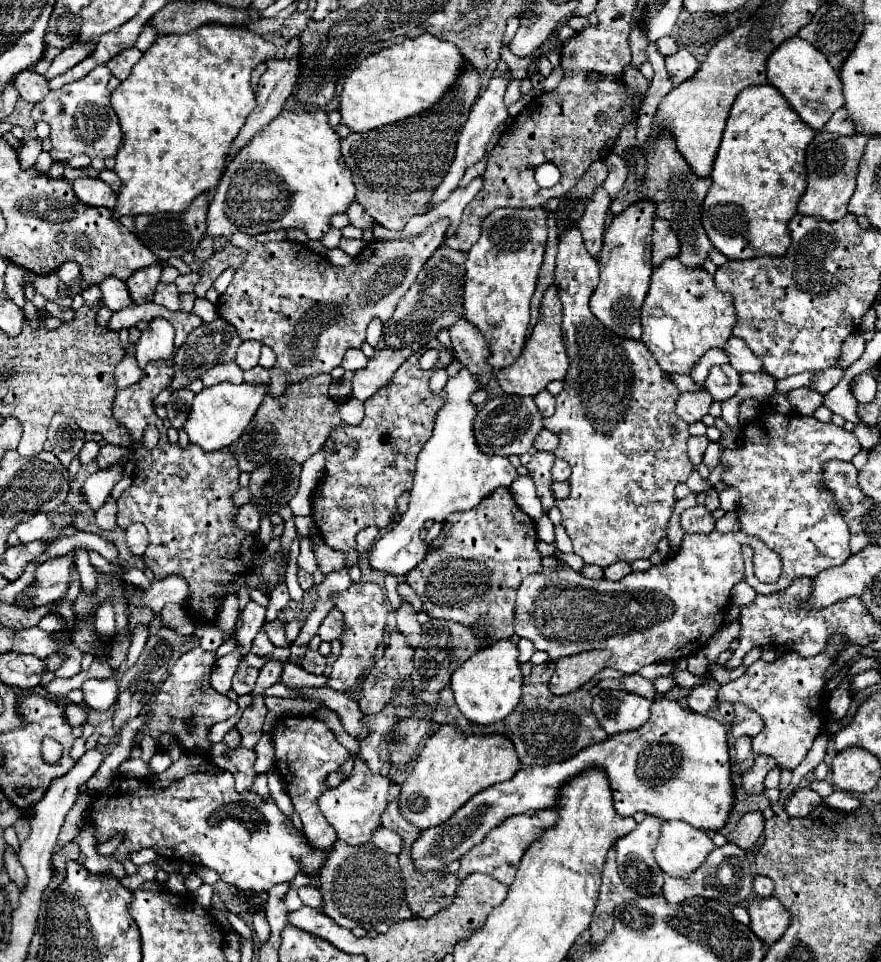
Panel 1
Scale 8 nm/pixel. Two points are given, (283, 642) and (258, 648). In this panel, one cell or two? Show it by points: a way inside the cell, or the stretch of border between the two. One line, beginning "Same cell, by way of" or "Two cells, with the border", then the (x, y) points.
Two cells, with the border (262, 629), (264, 629), (267, 632), (270, 642), (272, 642), (272, 644), (274, 644), (275, 647)

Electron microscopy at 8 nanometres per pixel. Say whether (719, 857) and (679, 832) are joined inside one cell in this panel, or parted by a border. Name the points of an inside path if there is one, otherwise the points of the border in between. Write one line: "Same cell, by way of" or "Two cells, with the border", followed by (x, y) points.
Two cells, with the border (665, 875), (687, 878), (692, 872), (700, 868), (708, 854), (715, 847)

